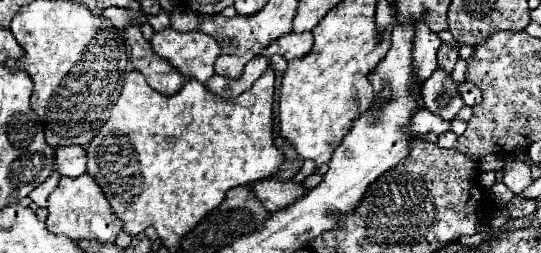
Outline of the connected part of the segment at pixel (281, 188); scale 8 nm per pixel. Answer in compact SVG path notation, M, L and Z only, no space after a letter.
M274 178L268 180L260 180L252 186L254 194L258 196L258 200L264 204L266 210L284 210L284 206L288 206L290 202L294 202L296 198L300 198L300 194L308 194L308 188L304 188L302 184L290 180L290 182L278 182Z

